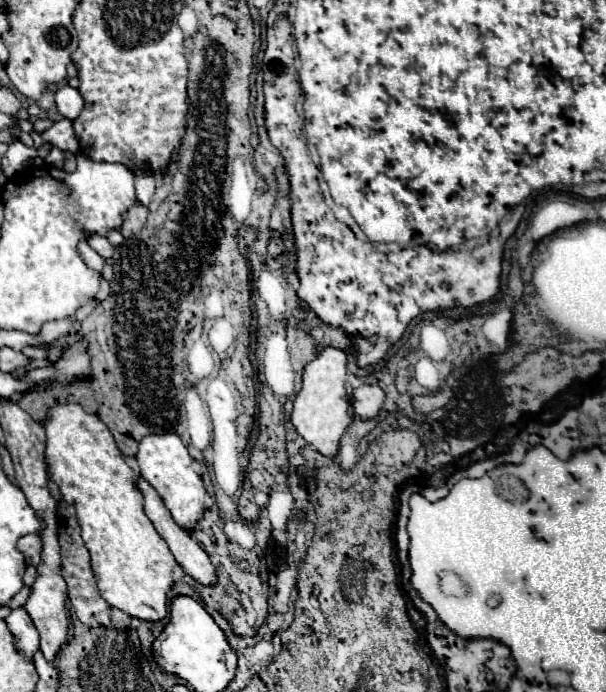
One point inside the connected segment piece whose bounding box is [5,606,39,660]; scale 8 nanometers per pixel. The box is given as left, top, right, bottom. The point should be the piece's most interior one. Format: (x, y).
(20, 622)

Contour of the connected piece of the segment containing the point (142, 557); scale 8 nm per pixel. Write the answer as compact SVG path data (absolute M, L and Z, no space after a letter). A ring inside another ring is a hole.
M57 404L47 410L45 426L45 464L51 482L59 486L63 500L75 506L81 536L87 550L91 552L91 568L99 584L103 600L141 620L161 620L167 616L167 592L173 586L171 572L177 566L171 550L153 528L151 520L143 512L143 496L135 490L137 474L127 466L119 452L109 428L99 420L97 414L89 414L79 404Z

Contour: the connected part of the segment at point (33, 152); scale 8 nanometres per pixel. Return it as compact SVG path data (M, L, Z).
M21 108L13 118L15 118L15 124L9 128L9 132L11 132L11 138L13 138L13 140L9 142L9 150L7 150L7 152L5 152L5 156L1 158L1 170L3 170L5 178L13 178L13 176L17 176L19 172L23 172L23 168L25 168L27 160L31 160L33 156L37 156L37 154L39 154L41 158L45 158L49 152L48 142L44 142L39 149L35 149L23 146L23 144L17 140L17 136L21 134L21 128L19 128L19 124L17 124L17 122L21 122L21 120L27 120L27 118L29 118L29 114L27 114L27 110L25 110L25 108Z

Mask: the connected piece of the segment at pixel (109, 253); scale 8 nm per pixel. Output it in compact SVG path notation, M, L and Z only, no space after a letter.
M92 235L87 241L96 252L103 252L104 259L111 259L113 257L113 247L106 237Z

